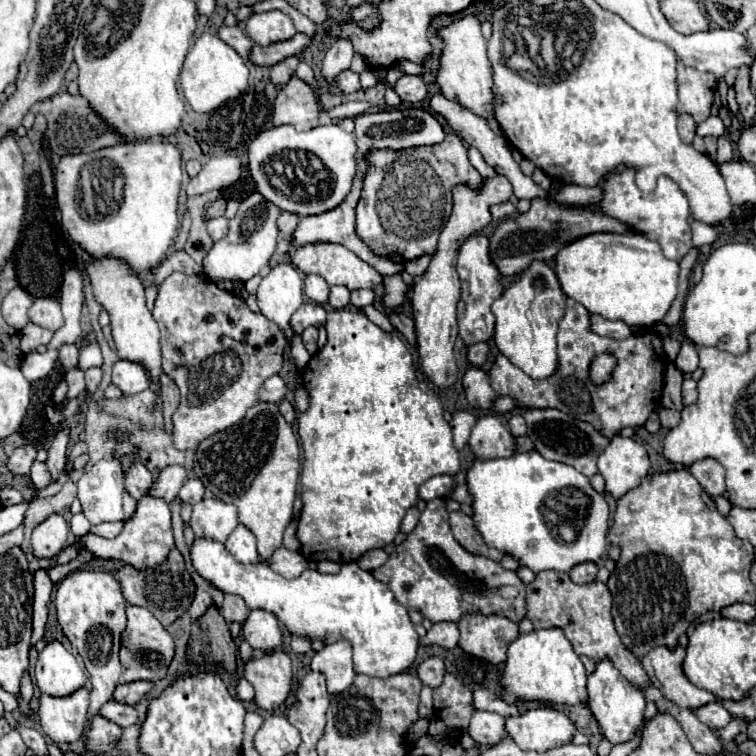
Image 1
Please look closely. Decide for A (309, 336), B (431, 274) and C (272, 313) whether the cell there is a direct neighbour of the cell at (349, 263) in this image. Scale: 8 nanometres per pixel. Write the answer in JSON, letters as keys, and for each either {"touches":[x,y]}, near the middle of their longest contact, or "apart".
{"A":"apart","B":"apart","C":{"touches":[298,268]}}

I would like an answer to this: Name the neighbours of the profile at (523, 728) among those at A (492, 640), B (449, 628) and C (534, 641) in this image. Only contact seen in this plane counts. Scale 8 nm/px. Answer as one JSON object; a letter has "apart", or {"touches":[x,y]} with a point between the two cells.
{"A":"apart","B":"apart","C":{"touches":[547,704]}}

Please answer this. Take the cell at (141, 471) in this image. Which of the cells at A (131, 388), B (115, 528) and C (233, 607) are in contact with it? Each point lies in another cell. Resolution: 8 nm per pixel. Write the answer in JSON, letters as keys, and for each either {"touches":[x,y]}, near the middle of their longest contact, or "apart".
{"A":"apart","B":"apart","C":"apart"}

